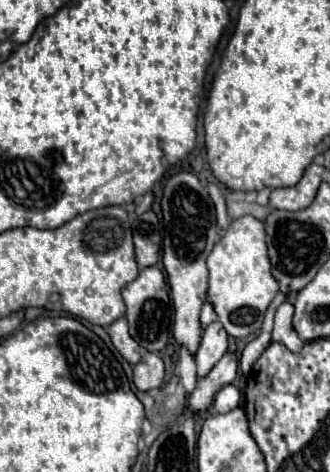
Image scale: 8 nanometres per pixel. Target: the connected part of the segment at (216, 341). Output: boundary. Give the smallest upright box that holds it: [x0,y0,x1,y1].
[195,320,229,376]

